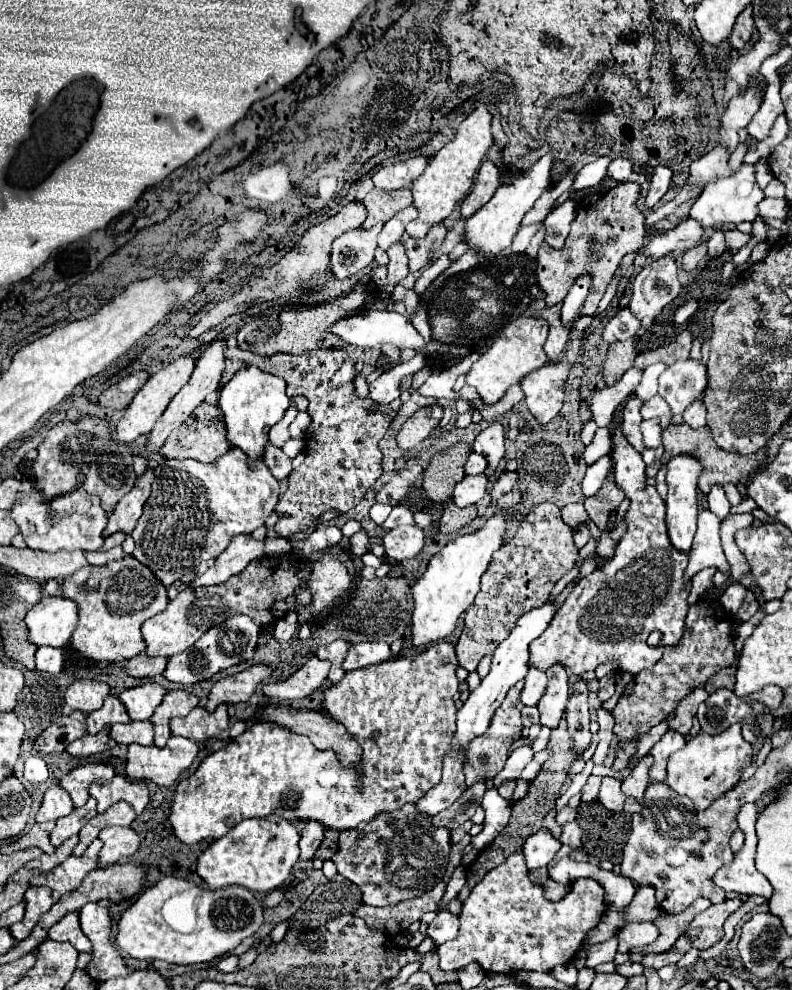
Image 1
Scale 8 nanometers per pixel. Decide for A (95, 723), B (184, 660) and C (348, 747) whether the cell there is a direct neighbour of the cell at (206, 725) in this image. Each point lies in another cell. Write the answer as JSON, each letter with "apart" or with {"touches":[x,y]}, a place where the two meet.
{"A":"apart","B":"apart","C":"apart"}

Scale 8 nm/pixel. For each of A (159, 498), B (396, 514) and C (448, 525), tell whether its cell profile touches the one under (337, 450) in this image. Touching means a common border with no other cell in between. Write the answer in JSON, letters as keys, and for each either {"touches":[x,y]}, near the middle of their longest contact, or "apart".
{"A":{"touches":[276,504]},"B":"apart","C":"apart"}

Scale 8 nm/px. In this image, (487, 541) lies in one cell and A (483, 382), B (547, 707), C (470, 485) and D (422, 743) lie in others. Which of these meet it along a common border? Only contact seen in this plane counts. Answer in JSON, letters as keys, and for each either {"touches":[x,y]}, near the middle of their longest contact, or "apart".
{"A":"apart","B":"apart","C":"apart","D":{"touches":[432,644]}}

